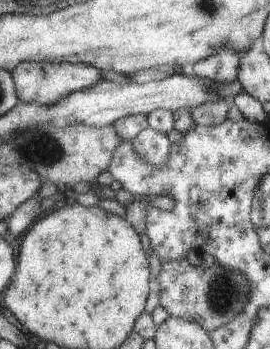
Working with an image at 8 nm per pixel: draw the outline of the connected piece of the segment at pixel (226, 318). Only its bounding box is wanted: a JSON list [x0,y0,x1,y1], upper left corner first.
[154,257,253,333]

